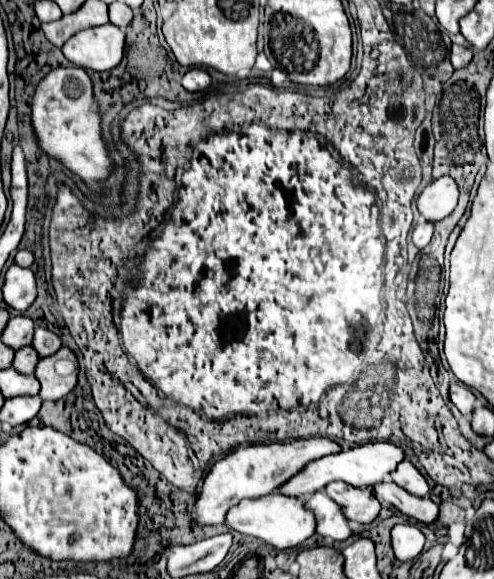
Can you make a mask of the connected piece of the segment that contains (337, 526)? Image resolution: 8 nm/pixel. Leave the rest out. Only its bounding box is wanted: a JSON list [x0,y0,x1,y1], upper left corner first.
[304,490,352,540]

